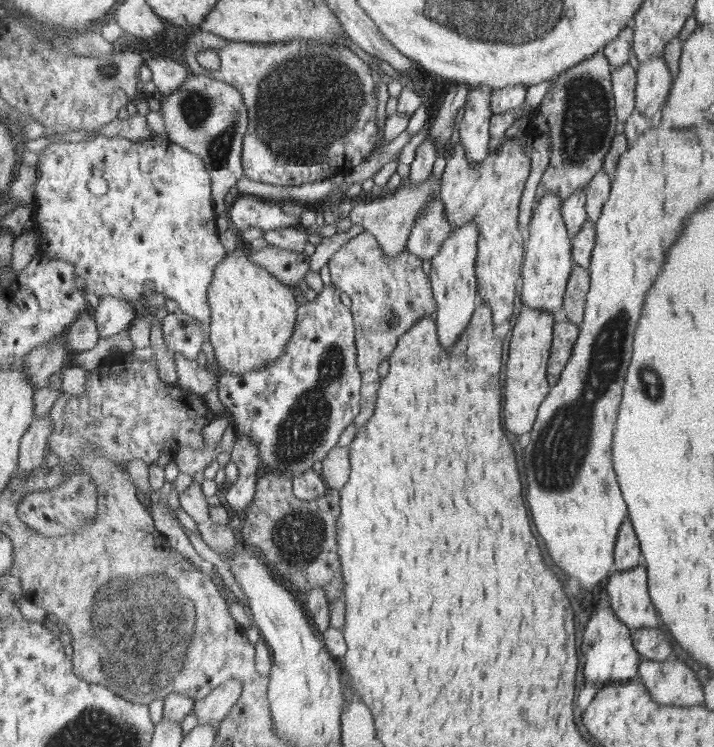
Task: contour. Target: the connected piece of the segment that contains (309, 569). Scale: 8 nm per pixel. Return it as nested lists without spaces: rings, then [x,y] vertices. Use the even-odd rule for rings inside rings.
[[[267,472],[258,481],[253,502],[245,509],[244,524],[241,526],[242,537],[245,546],[252,547],[261,553],[275,575],[283,578],[288,587],[293,586],[291,588],[293,593],[308,594],[314,588],[323,588],[332,603],[345,592],[343,562],[339,559],[338,554],[339,516],[341,516],[341,506],[339,506],[339,491],[337,489],[329,488],[325,495],[306,501],[294,495],[292,479],[287,480]]]

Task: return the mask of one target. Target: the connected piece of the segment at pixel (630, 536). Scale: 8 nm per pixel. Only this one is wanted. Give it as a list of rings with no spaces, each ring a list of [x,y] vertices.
[[[630,516],[626,517],[615,548],[615,571],[633,570],[641,564],[642,548]]]

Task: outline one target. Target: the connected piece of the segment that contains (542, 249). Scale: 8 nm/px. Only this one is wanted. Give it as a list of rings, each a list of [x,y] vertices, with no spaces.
[[[557,194],[543,196],[535,204],[531,219],[530,237],[522,268],[523,290],[520,294],[524,307],[539,308],[561,317],[569,279],[574,270],[573,238],[563,216],[563,198]]]

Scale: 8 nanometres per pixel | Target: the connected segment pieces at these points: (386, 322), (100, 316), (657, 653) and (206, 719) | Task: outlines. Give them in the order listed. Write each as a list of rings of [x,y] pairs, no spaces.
[[[363,232],[345,244],[327,266],[333,284],[345,292],[352,302],[363,395],[362,412],[353,424],[357,432],[361,432],[375,412],[377,392],[382,380],[379,378],[381,362],[391,358],[399,338],[407,330],[411,330],[421,318],[435,316],[439,308],[430,274],[425,274],[423,259],[409,252],[409,248],[405,248],[405,252],[401,252],[398,257],[387,258],[376,238]]]
[[[115,296],[101,298],[99,306],[94,310],[101,338],[109,338],[128,330],[137,315],[139,315],[138,306]]]
[[[660,626],[636,629],[633,637],[635,648],[638,649],[643,661],[665,661],[674,654],[671,640]]]
[[[240,679],[227,680],[209,696],[195,702],[194,713],[198,726],[220,726],[241,698],[243,682]]]

